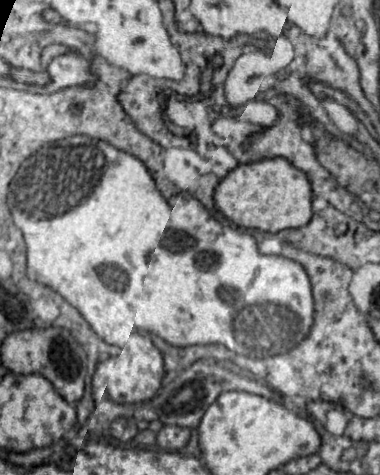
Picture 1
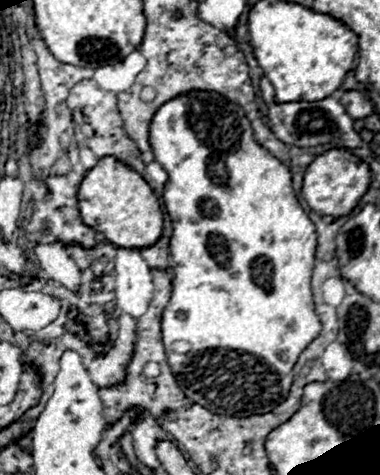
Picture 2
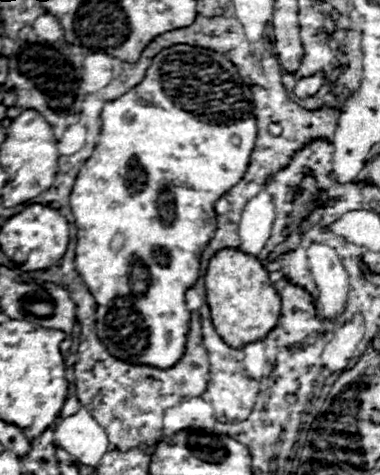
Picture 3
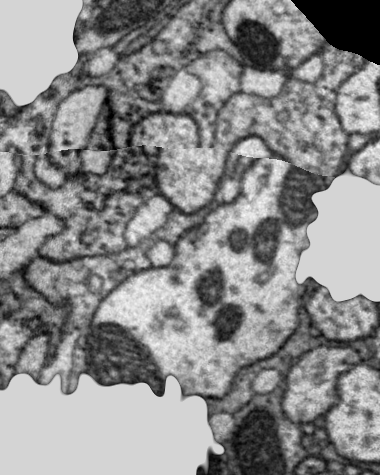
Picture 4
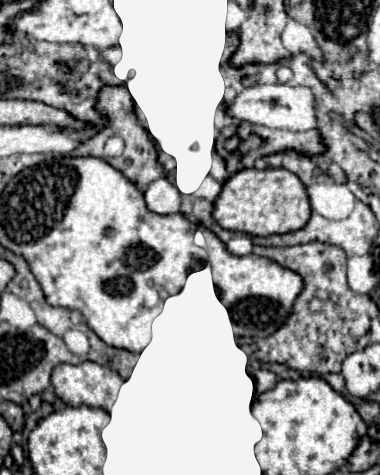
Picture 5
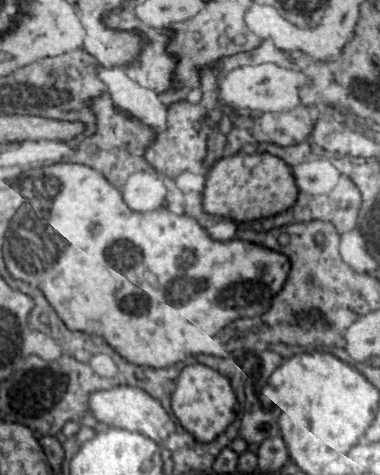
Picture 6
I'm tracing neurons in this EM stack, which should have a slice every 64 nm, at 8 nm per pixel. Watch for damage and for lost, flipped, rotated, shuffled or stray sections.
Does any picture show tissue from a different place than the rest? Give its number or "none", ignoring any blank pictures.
none

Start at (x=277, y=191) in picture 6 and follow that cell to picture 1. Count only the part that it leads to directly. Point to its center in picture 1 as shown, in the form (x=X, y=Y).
(x=267, y=197)

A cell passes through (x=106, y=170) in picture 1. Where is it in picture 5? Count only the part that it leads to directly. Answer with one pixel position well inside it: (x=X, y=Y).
(x=140, y=280)

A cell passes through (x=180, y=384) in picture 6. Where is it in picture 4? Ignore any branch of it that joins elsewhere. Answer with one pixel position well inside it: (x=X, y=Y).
(x=343, y=308)

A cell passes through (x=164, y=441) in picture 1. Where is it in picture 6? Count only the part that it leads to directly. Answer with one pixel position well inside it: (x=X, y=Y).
(x=272, y=454)

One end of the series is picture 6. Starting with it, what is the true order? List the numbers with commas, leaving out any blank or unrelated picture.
6, 5, 4, 3, 2, 1

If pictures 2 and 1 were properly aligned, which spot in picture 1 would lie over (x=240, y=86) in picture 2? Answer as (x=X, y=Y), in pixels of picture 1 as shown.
(x=268, y=368)

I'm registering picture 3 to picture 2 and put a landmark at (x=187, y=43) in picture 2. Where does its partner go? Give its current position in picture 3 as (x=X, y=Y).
(x=122, y=420)

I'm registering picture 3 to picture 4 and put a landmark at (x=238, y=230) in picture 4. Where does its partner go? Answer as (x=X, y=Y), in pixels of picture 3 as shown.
(x=165, y=261)

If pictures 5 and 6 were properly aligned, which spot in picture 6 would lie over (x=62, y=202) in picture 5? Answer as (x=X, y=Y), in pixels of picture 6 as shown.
(x=48, y=211)

